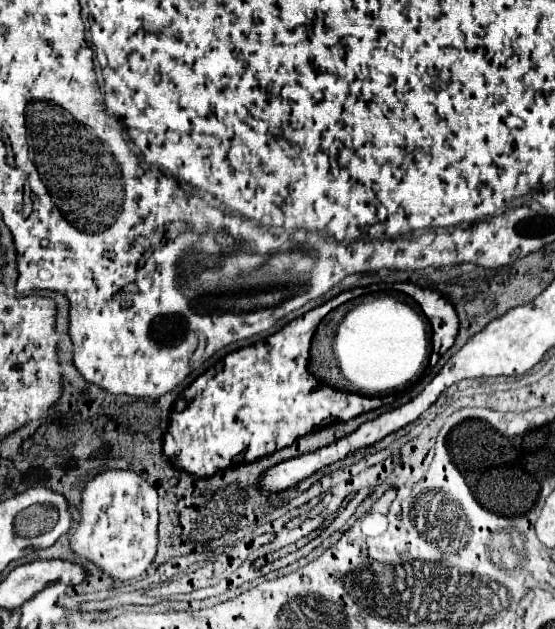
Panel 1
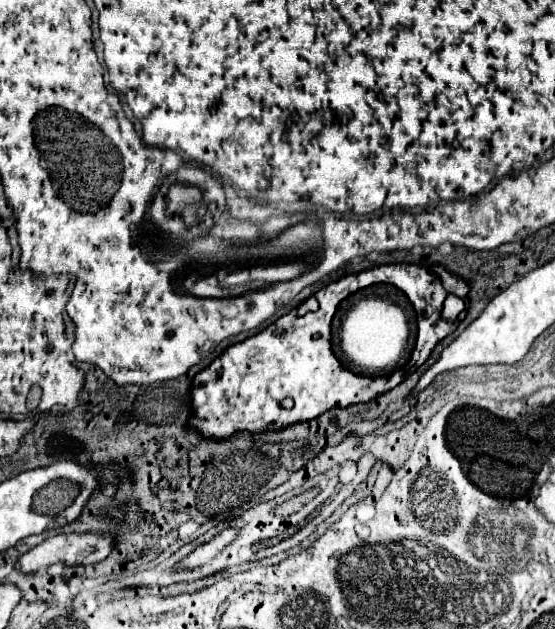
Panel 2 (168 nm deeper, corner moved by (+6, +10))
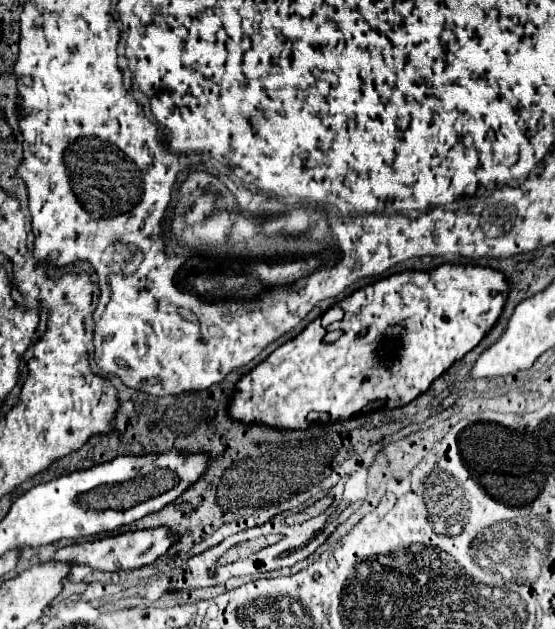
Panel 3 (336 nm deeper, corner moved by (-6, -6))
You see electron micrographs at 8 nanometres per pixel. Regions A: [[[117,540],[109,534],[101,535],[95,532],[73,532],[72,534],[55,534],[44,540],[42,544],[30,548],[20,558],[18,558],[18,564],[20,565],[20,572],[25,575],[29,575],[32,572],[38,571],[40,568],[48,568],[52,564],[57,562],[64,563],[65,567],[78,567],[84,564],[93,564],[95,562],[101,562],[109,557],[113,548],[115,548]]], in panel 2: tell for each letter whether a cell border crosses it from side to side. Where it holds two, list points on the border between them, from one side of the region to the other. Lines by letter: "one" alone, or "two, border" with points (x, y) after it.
A: one

